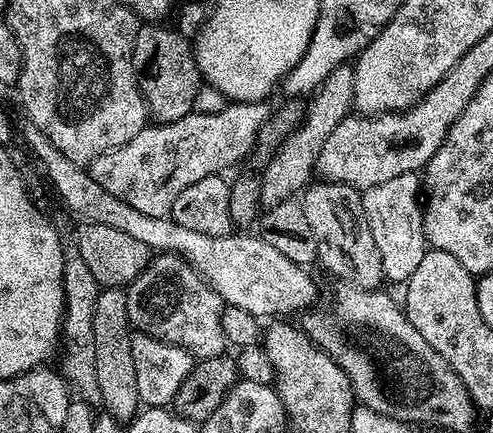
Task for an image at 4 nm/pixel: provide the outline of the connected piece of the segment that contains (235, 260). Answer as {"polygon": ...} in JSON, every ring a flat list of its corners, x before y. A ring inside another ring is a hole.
{"polygon":[[25,120,23,124,20,137,22,135,27,147,34,153,33,158,44,170,47,182,52,183,63,203,81,220,111,226,148,245,152,251,178,254,202,274,227,306,245,309,259,317,288,317,290,313,304,308,307,310,314,305,318,289,315,281,305,272,307,270,301,264,290,261,284,253,277,252,260,235,231,233,224,237,209,237,177,225,169,216,148,217,120,198,113,197,108,189,101,188,89,170,64,157,34,122]]}

